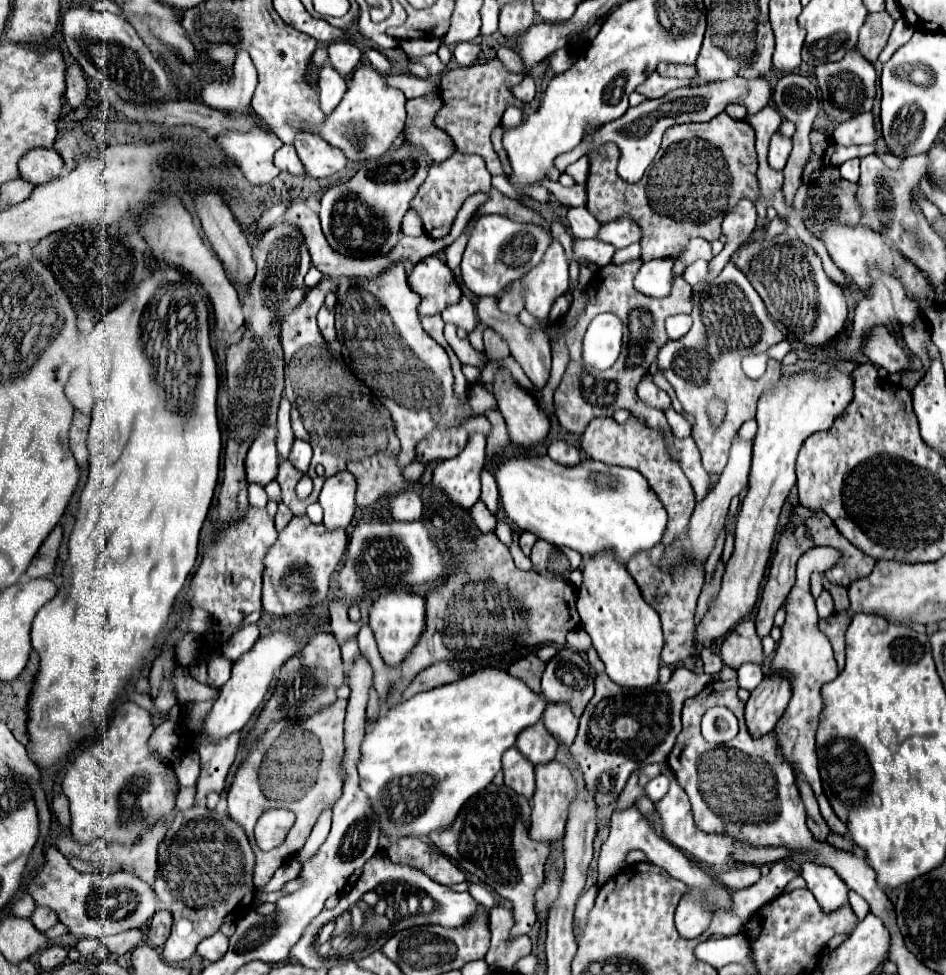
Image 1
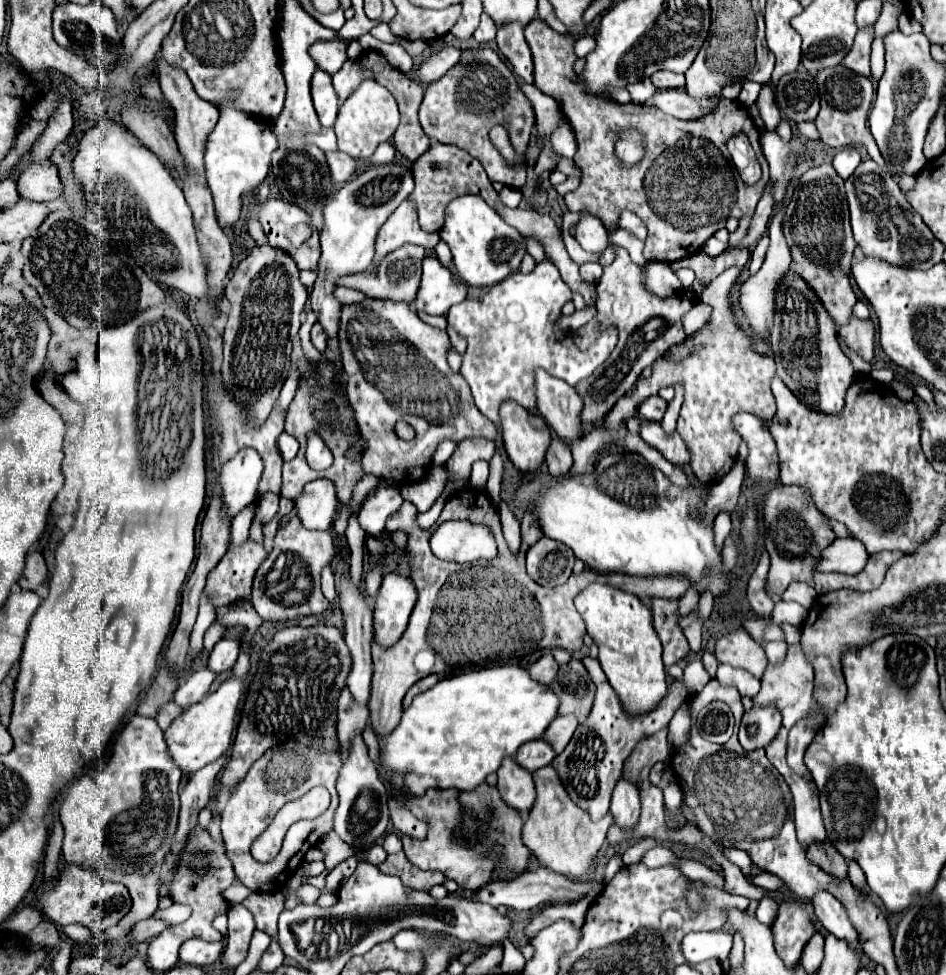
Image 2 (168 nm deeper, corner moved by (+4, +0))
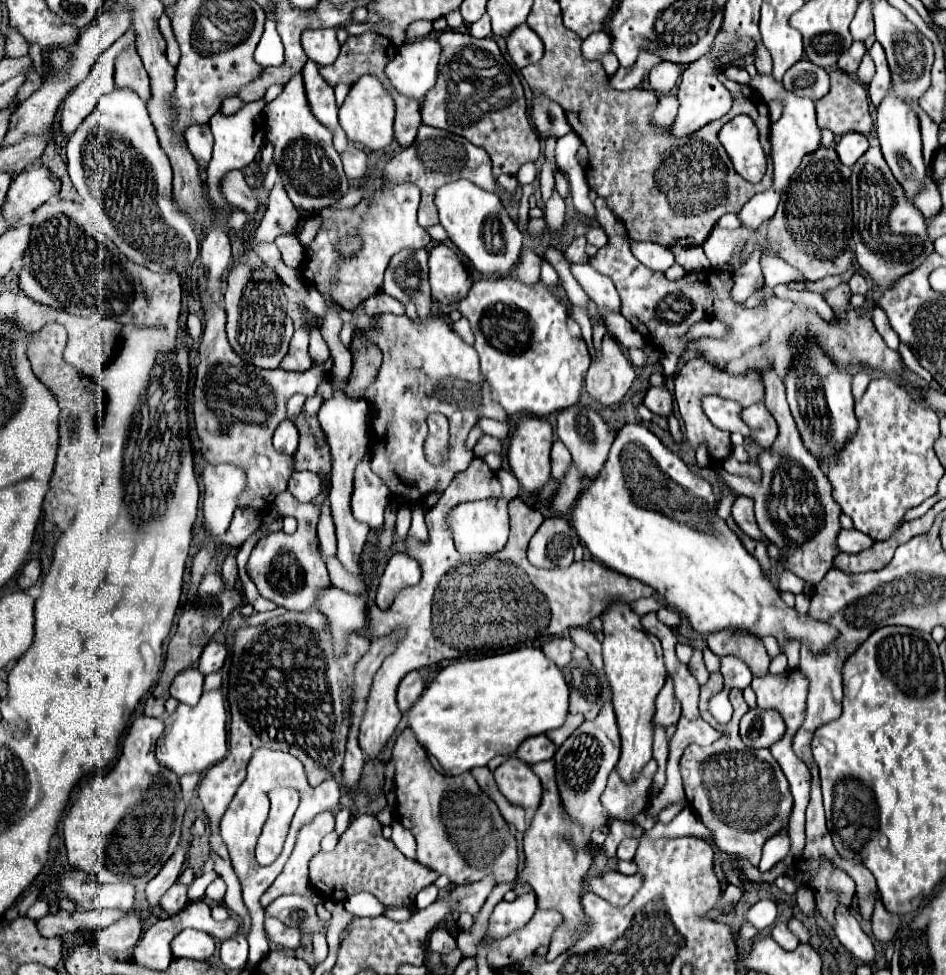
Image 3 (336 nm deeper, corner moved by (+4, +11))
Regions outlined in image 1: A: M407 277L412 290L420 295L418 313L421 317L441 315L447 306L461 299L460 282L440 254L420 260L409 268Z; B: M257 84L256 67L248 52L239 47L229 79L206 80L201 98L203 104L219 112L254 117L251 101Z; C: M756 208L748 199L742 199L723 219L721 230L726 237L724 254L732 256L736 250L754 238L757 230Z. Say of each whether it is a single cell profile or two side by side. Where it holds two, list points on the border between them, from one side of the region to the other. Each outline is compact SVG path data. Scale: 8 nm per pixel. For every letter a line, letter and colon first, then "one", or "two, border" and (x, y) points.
A: one
B: one
C: one

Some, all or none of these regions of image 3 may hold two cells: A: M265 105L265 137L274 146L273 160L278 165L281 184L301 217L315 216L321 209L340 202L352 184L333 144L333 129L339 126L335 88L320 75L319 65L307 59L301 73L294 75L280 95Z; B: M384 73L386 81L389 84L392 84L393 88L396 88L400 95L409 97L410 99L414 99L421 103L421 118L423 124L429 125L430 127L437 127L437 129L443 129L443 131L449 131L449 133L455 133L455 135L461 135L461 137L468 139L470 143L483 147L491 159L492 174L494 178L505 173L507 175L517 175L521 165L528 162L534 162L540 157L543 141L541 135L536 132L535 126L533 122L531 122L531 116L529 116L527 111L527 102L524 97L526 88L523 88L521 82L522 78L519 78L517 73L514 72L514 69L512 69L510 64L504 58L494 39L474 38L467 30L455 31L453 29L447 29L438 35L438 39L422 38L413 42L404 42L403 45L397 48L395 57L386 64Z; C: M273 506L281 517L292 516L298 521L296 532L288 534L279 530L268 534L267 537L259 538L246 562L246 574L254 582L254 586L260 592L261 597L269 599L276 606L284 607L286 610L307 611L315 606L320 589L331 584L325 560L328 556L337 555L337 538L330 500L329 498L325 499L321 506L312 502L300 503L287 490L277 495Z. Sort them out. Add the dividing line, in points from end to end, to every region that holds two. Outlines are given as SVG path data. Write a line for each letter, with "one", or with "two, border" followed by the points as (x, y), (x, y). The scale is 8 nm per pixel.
A: two, border (301, 73), (307, 104), (312, 114), (322, 124), (332, 130)
B: two, border (437, 39), (440, 53), (436, 80), (427, 91), (421, 103)
C: two, border (320, 506), (316, 524), (316, 536), (320, 555), (324, 560)

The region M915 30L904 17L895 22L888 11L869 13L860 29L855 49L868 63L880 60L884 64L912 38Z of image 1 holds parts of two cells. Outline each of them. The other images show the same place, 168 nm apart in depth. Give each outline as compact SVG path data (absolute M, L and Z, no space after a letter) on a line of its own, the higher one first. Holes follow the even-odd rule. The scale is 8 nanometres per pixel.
M888 11L869 13L860 29L859 39L855 47L868 63L874 64L893 30L894 19Z
M904 17L896 20L893 30L890 33L890 37L887 40L886 47L882 49L878 60L880 60L882 64L888 62L891 56L897 52L898 48L906 44L906 42L912 38L915 30L916 28L908 23Z

